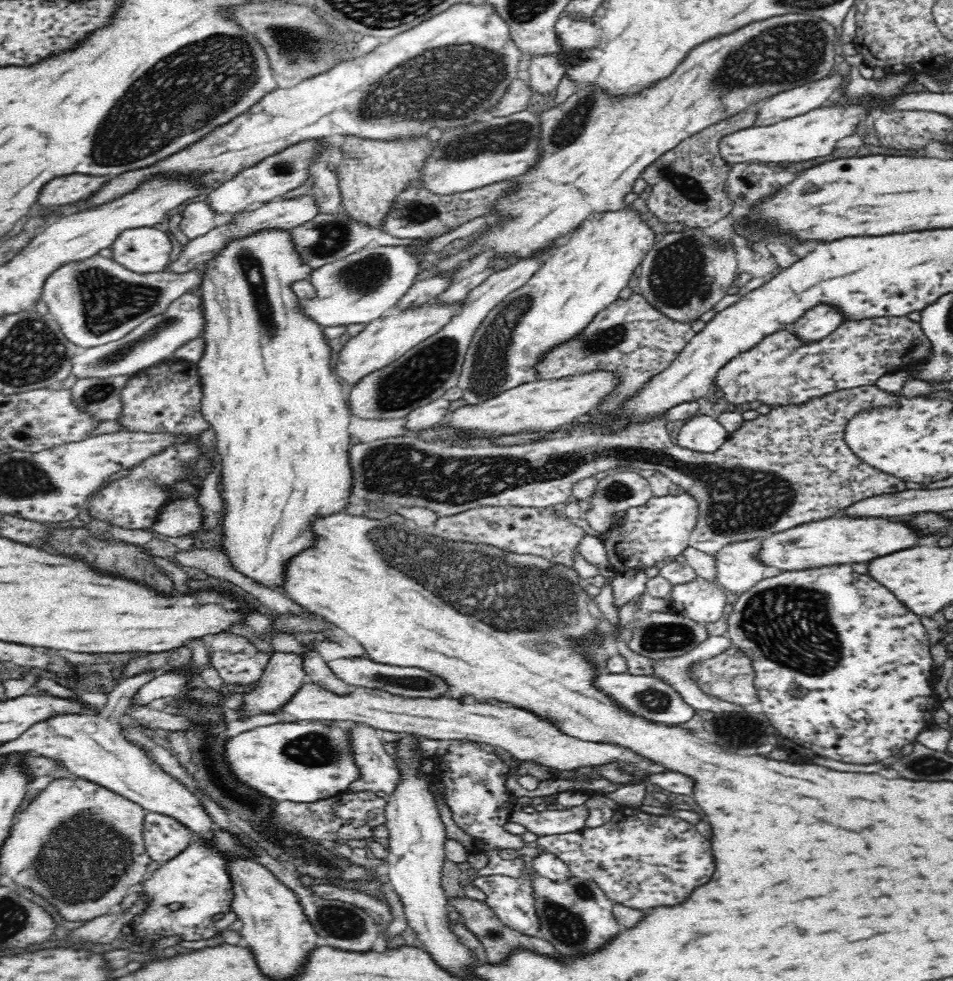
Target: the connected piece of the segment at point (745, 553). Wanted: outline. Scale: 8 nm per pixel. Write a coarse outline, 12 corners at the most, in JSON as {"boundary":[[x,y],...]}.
{"boundary":[[762,539],[715,552],[717,583],[741,595],[782,570],[759,558]]}

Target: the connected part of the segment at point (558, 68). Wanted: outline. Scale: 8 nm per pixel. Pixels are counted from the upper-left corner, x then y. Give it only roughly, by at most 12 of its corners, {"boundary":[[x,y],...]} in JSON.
{"boundary":[[556,54],[530,60],[530,88],[540,98],[556,93],[566,68]]}

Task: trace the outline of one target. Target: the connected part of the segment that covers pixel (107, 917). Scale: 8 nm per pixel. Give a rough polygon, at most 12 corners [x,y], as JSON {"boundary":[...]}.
{"boundary":[[144,896],[130,908],[93,918],[72,932],[78,940],[112,942],[150,908]]}

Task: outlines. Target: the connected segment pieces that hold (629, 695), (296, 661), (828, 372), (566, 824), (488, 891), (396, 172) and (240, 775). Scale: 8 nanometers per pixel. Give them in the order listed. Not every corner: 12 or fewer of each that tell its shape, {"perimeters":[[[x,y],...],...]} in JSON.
{"perimeters":[[[597,674],[591,685],[631,716],[665,726],[693,709],[650,675]],[[274,650],[240,715],[276,712],[302,688],[300,652]],[[906,316],[788,328],[719,369],[724,401],[797,405],[924,362]],[[582,803],[534,813],[513,810],[509,820],[537,836],[583,830]],[[476,876],[469,884],[508,928],[539,937],[529,876]],[[350,136],[338,163],[342,211],[382,229],[417,186],[429,138]],[[334,721],[278,722],[223,744],[236,783],[280,802],[359,777]]]}

